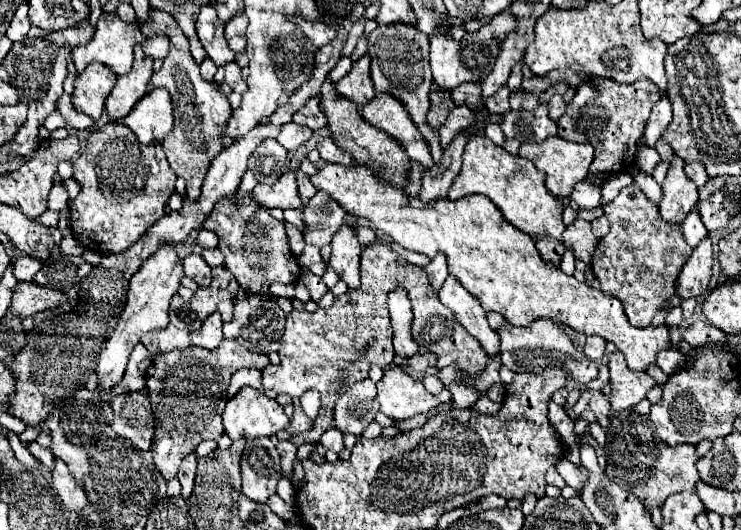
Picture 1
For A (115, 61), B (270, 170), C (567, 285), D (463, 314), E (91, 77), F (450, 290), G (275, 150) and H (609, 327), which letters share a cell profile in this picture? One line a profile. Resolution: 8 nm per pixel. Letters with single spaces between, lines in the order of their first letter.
A
B G
C H
D F
E

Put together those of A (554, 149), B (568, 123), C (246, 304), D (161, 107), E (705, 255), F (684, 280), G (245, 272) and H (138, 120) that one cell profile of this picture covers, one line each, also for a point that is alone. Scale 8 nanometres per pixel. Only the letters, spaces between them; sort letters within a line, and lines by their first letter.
A
B
C
D H
E F
G

